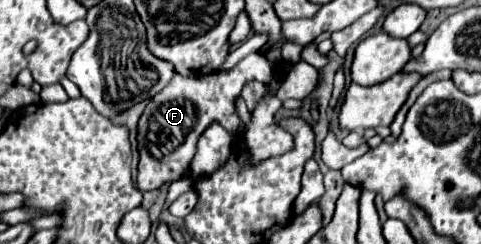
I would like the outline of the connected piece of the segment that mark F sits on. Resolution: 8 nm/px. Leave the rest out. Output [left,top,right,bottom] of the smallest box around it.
[137,55,273,191]

